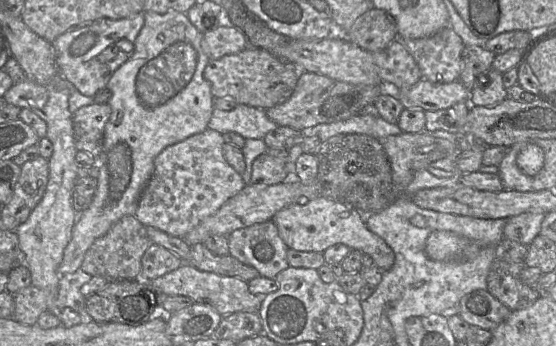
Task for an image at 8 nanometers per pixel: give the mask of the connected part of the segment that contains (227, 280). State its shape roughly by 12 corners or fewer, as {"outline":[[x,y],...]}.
{"outline":[[183,263],[150,283],[222,316],[258,312],[248,281]]}

